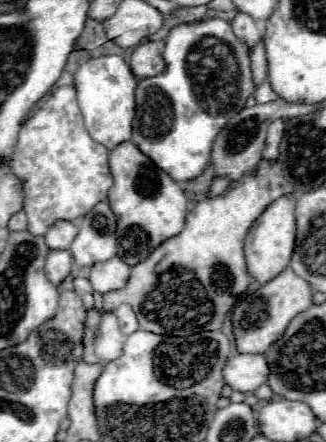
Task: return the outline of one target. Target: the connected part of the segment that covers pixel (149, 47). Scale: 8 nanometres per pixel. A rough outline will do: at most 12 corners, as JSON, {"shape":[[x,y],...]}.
{"shape":[[146,41],[130,57],[134,77],[164,71],[164,43]]}

